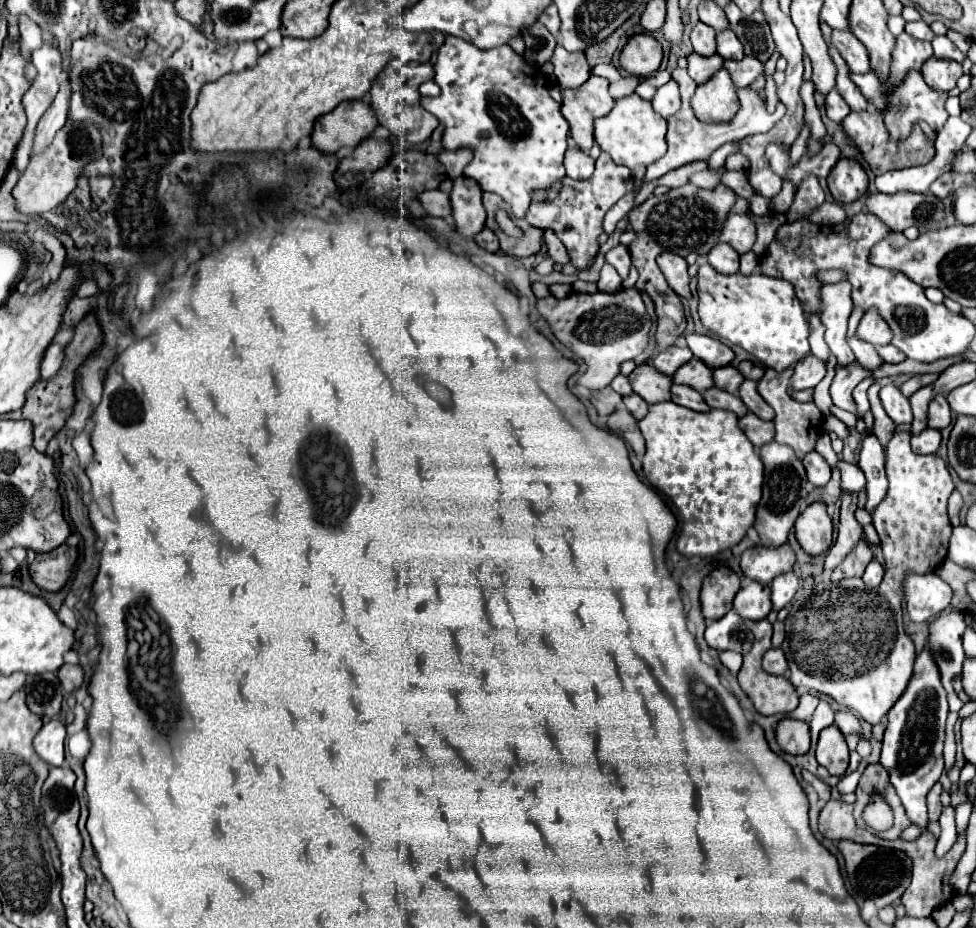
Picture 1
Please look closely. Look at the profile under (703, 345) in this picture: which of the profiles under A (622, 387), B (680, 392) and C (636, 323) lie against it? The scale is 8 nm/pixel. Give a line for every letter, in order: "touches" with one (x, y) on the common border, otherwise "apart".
A: apart
B: apart
C: apart

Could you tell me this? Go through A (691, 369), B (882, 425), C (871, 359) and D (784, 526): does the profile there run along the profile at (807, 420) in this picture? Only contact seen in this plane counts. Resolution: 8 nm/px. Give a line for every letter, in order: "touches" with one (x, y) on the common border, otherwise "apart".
A: apart
B: apart
C: apart
D: touches (791, 448)

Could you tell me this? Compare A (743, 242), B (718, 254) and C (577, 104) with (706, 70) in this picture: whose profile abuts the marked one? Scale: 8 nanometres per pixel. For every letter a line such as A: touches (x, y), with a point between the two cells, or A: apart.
A: apart
B: apart
C: apart

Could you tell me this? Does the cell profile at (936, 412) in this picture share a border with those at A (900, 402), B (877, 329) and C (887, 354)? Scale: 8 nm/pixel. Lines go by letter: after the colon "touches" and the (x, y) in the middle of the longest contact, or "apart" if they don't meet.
A: apart
B: apart
C: apart

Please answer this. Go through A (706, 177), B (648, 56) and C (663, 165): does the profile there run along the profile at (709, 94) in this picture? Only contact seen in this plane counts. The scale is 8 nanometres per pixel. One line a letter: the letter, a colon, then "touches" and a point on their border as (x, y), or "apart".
A: apart
B: apart
C: touches (713, 121)

